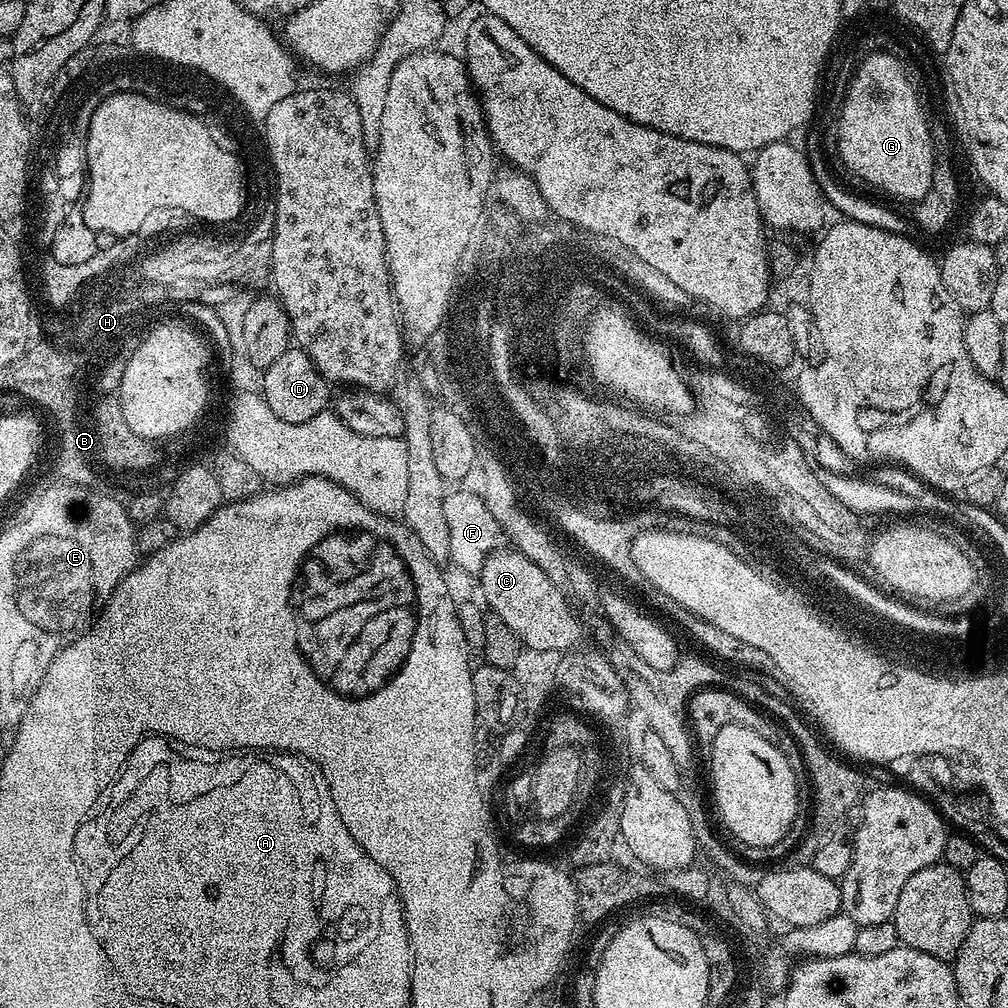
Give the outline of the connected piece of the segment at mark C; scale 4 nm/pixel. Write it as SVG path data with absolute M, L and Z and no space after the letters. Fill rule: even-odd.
M497 550L485 559L478 575L480 592L491 613L502 618L506 626L513 630L525 649L553 654L575 649L581 642L582 626L563 597L565 591L550 580L520 551Z

